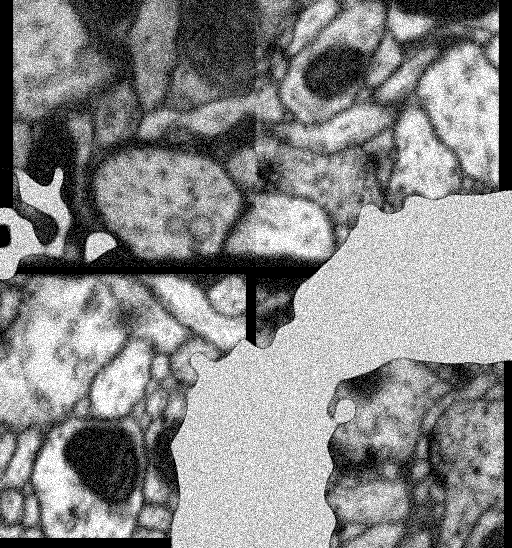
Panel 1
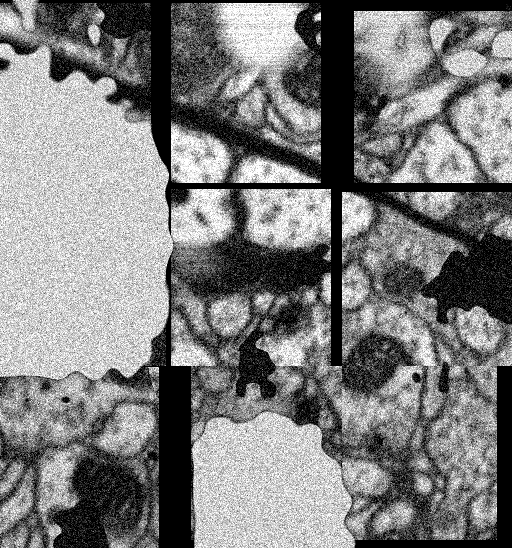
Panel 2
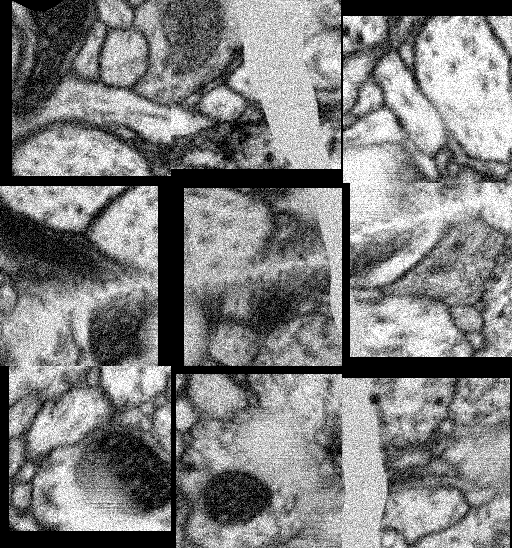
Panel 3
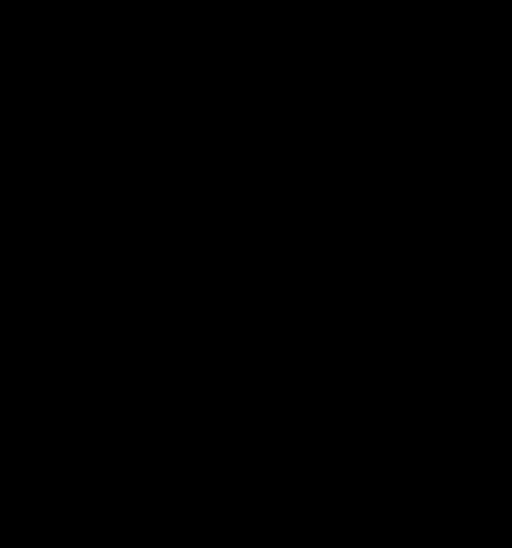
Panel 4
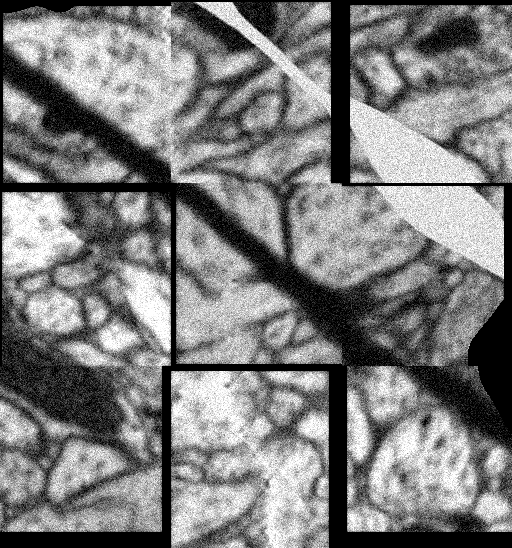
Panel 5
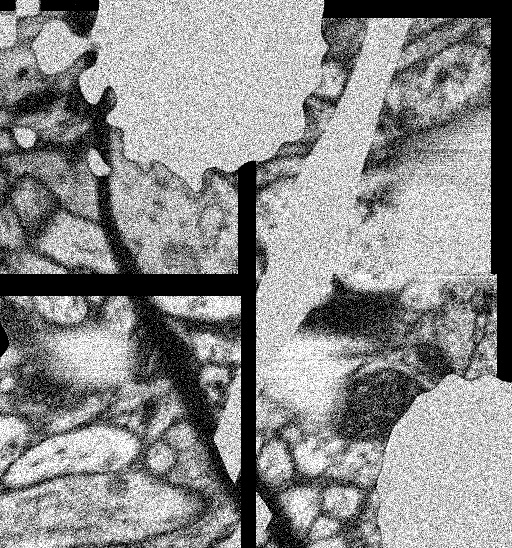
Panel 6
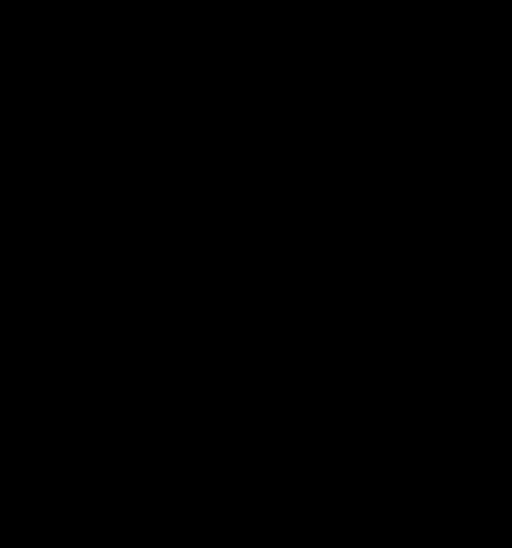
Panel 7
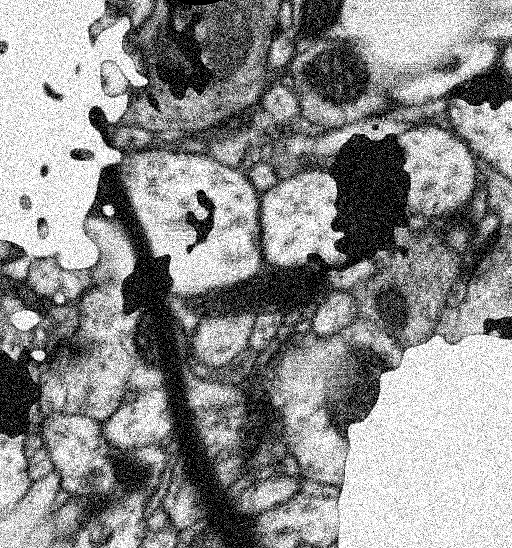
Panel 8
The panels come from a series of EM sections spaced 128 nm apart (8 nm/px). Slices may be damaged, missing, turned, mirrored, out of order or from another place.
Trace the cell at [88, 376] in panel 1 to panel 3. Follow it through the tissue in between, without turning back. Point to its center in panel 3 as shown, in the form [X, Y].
[37, 364]

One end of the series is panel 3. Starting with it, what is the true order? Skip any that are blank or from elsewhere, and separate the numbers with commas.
3, 1, 2, 8, 6, 5

